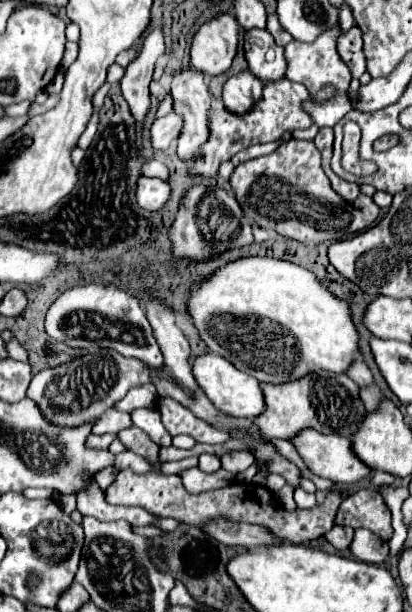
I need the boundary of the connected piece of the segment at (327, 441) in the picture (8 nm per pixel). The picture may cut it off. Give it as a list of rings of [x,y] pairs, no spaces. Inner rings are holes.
[[[300,431],[298,439],[292,441],[298,447],[298,453],[302,455],[304,463],[310,467],[312,473],[332,479],[334,483],[356,483],[372,473],[372,469],[358,459],[358,455],[352,449],[352,441],[344,435],[324,435],[320,431]]]

